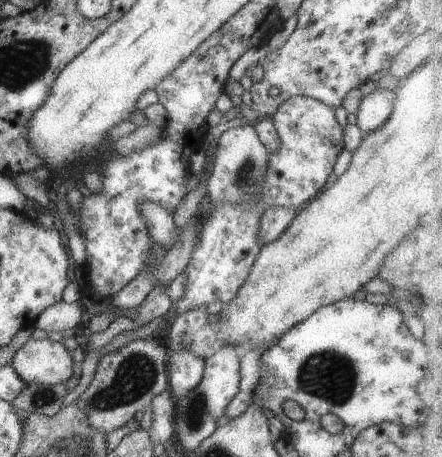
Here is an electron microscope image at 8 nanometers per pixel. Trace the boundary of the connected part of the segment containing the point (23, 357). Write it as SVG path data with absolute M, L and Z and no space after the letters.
M30 339L12 358L10 366L28 383L58 385L74 374L73 352L64 343Z

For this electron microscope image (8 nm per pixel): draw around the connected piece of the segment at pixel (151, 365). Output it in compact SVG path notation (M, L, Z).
M140 335L135 340L128 342L126 346L122 346L120 350L104 354L98 360L98 369L96 374L94 374L94 380L82 392L82 396L78 398L78 406L88 416L90 427L96 428L96 430L101 432L110 433L121 428L131 419L136 418L150 408L154 398L169 389L166 364L168 364L168 349L164 348L160 342L155 342L148 335Z

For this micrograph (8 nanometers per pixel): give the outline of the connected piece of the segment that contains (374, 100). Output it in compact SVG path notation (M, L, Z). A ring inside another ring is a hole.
M378 88L372 94L362 98L356 114L357 126L362 133L372 132L388 120L388 116L392 113L392 106L394 106L394 96L396 96L395 90Z

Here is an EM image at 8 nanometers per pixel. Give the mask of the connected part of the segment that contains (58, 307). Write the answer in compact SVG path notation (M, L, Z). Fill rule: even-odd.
M63 300L46 308L35 323L35 329L49 332L66 332L76 328L82 322L85 308L81 301L66 304Z

